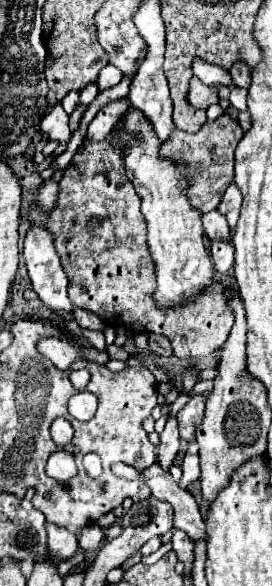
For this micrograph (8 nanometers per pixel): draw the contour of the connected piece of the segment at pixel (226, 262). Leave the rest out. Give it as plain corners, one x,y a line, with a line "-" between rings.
227,239
209,241
209,253
213,259
215,271
227,273
233,267
233,249
231,249
231,243

